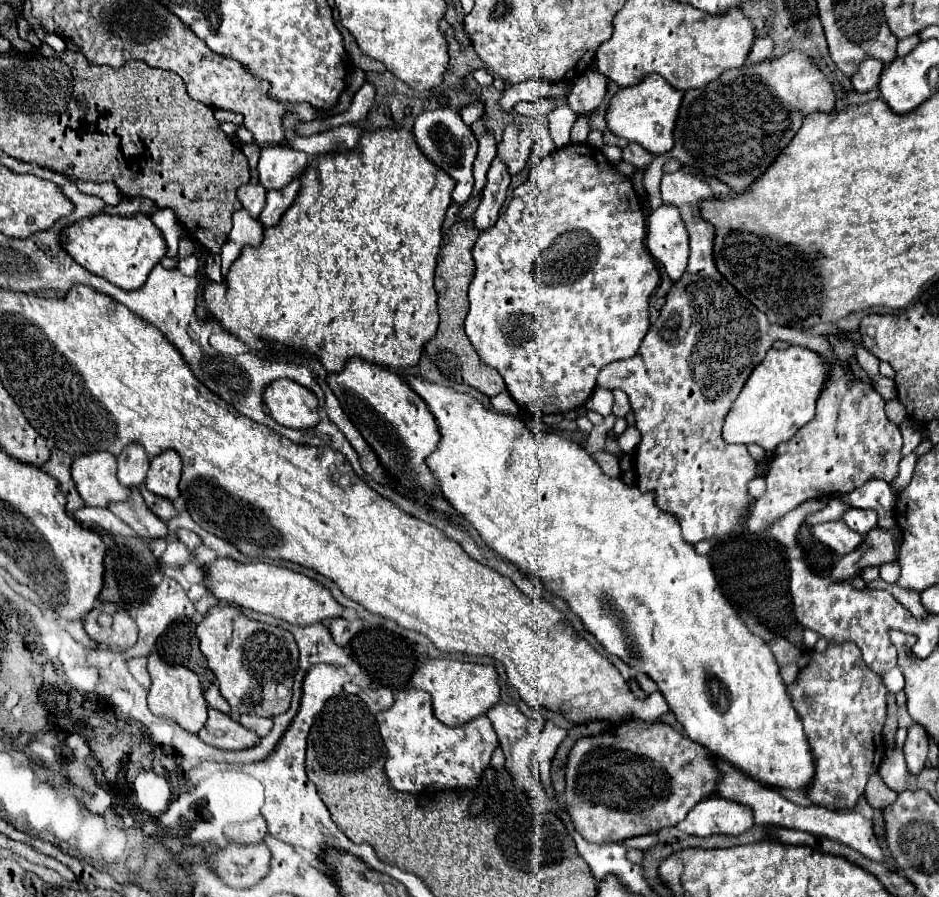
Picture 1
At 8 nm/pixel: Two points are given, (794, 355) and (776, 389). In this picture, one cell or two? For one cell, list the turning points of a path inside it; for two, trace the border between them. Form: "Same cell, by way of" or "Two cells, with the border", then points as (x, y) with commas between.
Same cell, by way of (787, 358), (786, 373)

